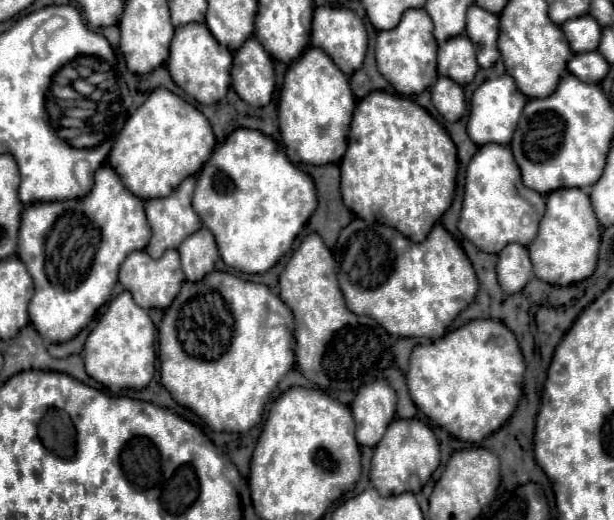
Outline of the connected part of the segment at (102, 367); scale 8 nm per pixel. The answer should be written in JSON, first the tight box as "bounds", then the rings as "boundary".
{"bounds":[83,292,155,392],"boundary":[[[121,292],[109,302],[107,312],[85,342],[83,358],[87,374],[113,392],[141,390],[151,382],[155,372],[155,326],[147,310],[137,306],[129,292]]]}

